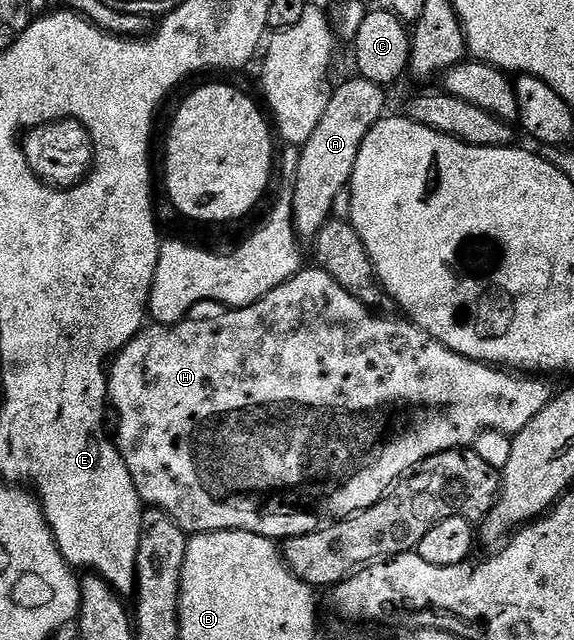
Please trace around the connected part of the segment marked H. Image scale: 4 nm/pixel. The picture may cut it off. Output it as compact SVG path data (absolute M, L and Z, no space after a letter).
M301 268L297 270L290 280L278 284L278 288L274 288L274 292L270 292L265 298L249 306L228 308L220 312L224 314L216 314L213 318L196 318L197 316L192 316L185 321L176 323L175 326L145 325L144 329L133 336L124 345L123 350L111 359L110 369L107 371L108 402L111 409L112 406L116 409L116 418L120 421L116 426L116 434L114 430L114 441L120 450L122 460L126 460L126 468L130 468L130 480L134 480L134 488L138 488L138 496L145 507L152 508L152 506L157 506L160 509L157 511L163 512L167 517L171 518L189 535L209 534L215 530L245 530L251 534L257 534L263 538L271 538L273 540L306 536L310 532L320 529L322 525L322 519L312 510L317 510L320 514L332 513L331 517L336 520L349 518L350 515L357 514L359 510L365 510L381 502L397 482L423 466L429 458L438 456L447 450L462 450L471 447L475 443L476 437L484 430L497 430L509 436L522 432L522 428L526 428L526 424L530 424L530 420L534 420L534 416L538 416L538 412L542 412L542 408L546 408L548 401L554 397L554 390L551 390L544 383L547 381L543 377L525 376L523 373L509 372L507 369L497 368L495 365L486 362L470 360L466 356L446 348L438 340L434 340L434 336L430 336L424 330L419 330L414 323L405 320L403 317L385 316L375 310L371 310L368 306L363 306L361 302L354 300L354 296L350 296L350 292L346 292L346 288L342 288L342 284L338 284L338 280L331 278L325 270L319 268L311 269Z

